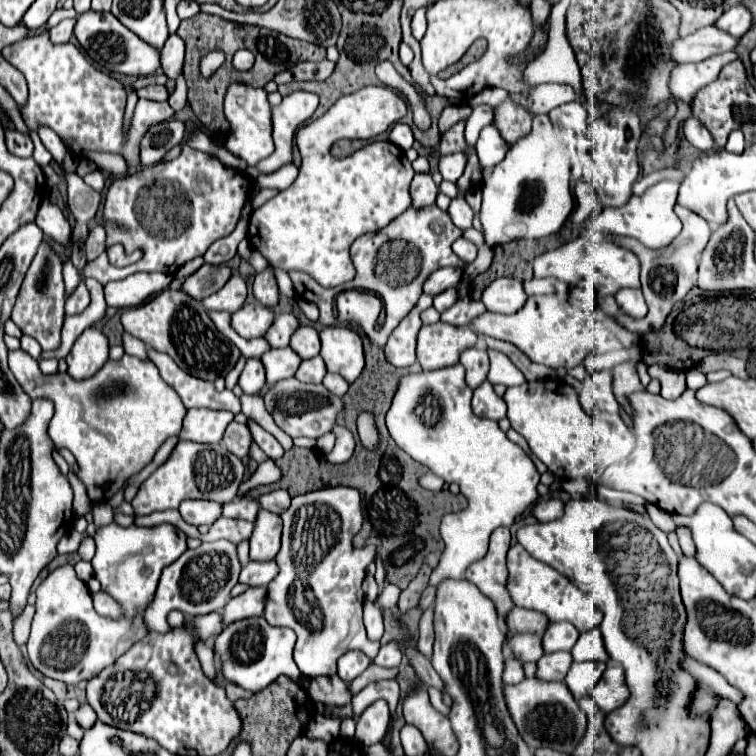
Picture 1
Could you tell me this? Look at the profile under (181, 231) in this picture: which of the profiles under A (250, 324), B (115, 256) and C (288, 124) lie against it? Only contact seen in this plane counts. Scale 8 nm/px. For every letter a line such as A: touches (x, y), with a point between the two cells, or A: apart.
A: apart
B: touches (126, 265)
C: touches (247, 176)

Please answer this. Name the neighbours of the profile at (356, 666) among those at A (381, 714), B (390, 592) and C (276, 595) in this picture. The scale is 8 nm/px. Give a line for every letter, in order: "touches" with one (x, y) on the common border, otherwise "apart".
A: apart
B: apart
C: touches (348, 651)

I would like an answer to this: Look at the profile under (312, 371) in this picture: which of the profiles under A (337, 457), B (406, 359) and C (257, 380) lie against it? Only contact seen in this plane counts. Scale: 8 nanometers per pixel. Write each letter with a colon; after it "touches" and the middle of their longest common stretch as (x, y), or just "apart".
A: apart
B: apart
C: apart

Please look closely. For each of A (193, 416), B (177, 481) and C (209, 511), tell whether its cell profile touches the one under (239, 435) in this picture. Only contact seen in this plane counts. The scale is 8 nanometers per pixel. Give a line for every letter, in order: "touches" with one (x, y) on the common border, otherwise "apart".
A: touches (225, 430)
B: touches (230, 451)
C: apart

